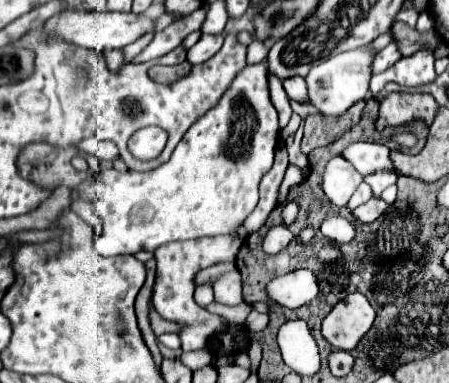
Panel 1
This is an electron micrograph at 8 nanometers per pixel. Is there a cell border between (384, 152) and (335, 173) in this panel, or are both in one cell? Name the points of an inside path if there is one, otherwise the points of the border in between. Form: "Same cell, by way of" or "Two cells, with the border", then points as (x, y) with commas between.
Two cells, with the border (341, 155), (348, 162), (351, 162), (352, 166), (355, 166), (355, 169), (357, 171), (360, 171), (363, 175), (366, 176)

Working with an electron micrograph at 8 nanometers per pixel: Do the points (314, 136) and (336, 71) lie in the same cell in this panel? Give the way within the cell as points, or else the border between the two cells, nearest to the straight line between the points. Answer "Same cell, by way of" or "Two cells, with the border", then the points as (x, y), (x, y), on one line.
Two cells, with the border (319, 113), (324, 116), (343, 115), (355, 103), (366, 100)

